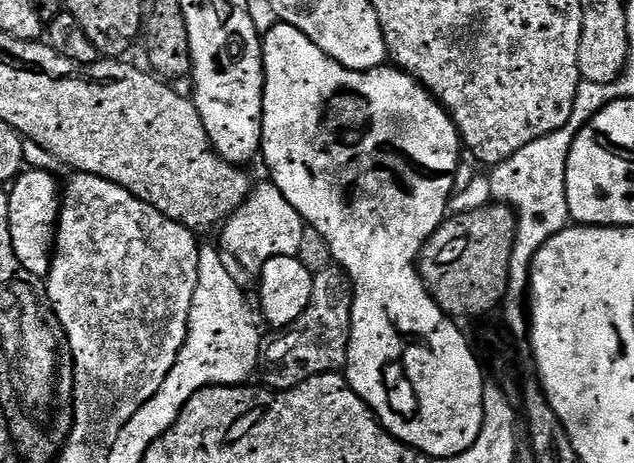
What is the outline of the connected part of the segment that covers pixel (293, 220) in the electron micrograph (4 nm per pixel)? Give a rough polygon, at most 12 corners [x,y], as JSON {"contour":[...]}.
{"contour":[[263,180],[221,227],[246,270],[300,252],[306,226]]}

